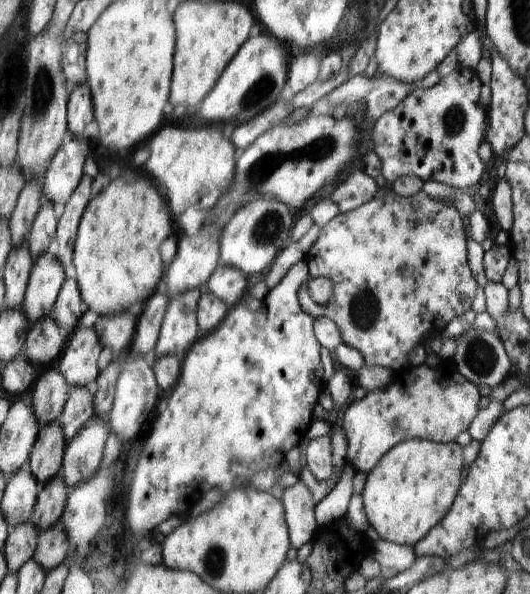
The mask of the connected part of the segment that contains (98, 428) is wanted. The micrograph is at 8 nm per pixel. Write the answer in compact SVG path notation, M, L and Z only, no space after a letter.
M94 415L87 427L68 442L63 476L70 488L89 483L101 471L111 433L109 424Z

